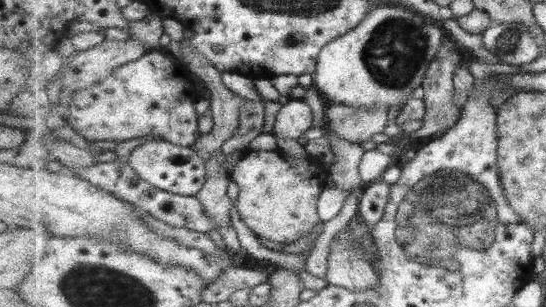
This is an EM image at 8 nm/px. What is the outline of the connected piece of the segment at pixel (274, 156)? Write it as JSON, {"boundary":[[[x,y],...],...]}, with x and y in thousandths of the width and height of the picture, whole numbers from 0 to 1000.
{"boundary":[[[458,492],[447,518],[436,524],[427,557],[427,586],[440,609],[432,658],[438,700],[456,743],[484,779],[518,792],[522,801],[546,792],[586,733],[582,661],[604,577],[606,560],[592,541],[590,524],[531,518],[524,505],[520,550],[518,492]]]}

